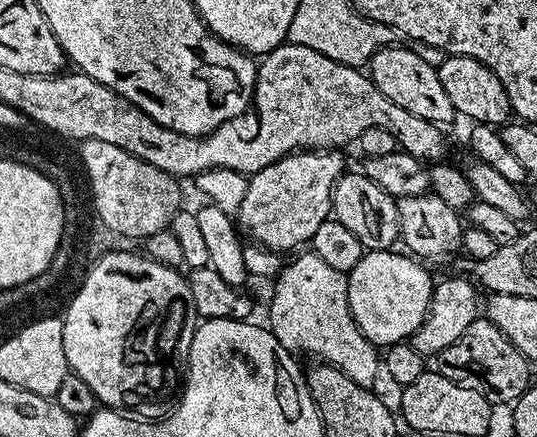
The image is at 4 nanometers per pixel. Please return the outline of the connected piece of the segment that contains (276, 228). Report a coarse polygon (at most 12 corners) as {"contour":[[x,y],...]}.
{"contour":[[337,149],[300,150],[249,175],[241,233],[305,247],[331,217]]}

